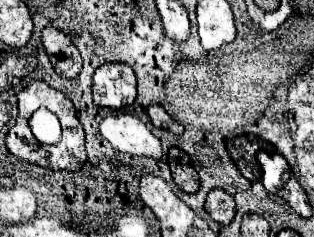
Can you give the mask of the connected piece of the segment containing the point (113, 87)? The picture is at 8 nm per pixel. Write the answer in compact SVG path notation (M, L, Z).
M120 62L102 64L92 78L92 100L100 108L122 108L136 100L134 70Z

